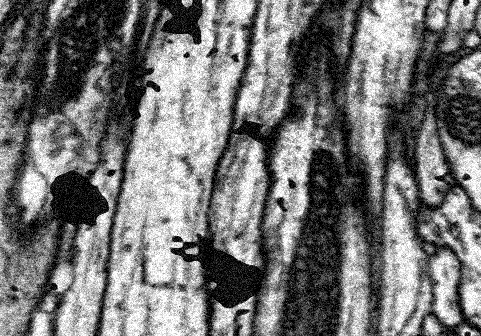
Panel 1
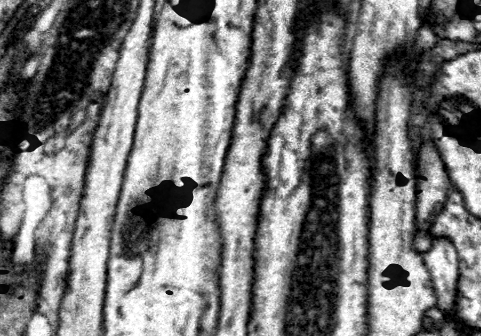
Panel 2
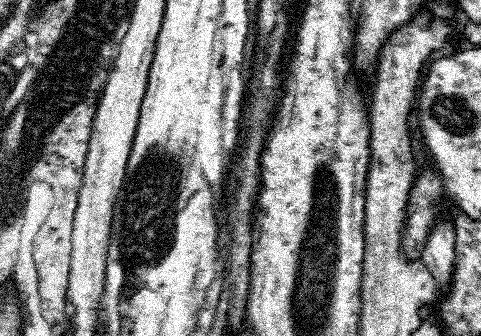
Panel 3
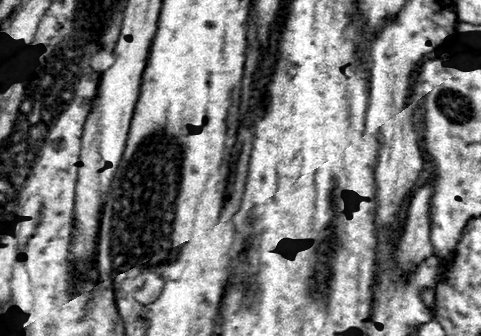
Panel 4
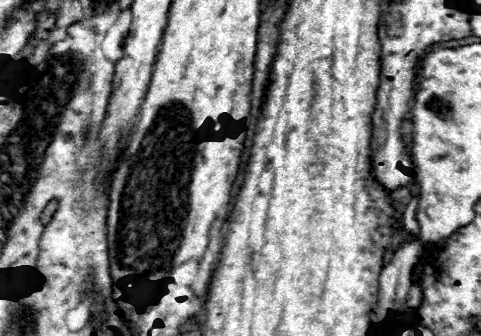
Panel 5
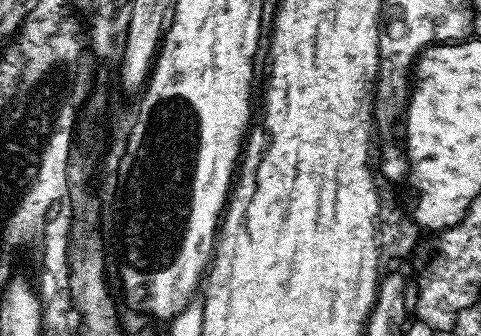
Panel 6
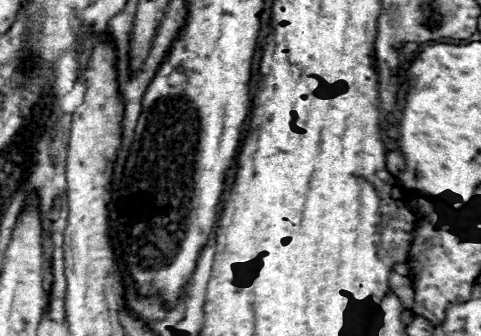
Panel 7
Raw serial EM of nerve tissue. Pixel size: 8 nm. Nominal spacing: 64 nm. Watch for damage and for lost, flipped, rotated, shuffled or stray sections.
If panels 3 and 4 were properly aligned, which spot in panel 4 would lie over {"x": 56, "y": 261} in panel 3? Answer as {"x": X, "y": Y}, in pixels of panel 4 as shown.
{"x": 48, "y": 266}

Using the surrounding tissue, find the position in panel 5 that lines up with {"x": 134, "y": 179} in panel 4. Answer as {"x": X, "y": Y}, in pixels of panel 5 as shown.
{"x": 142, "y": 174}

